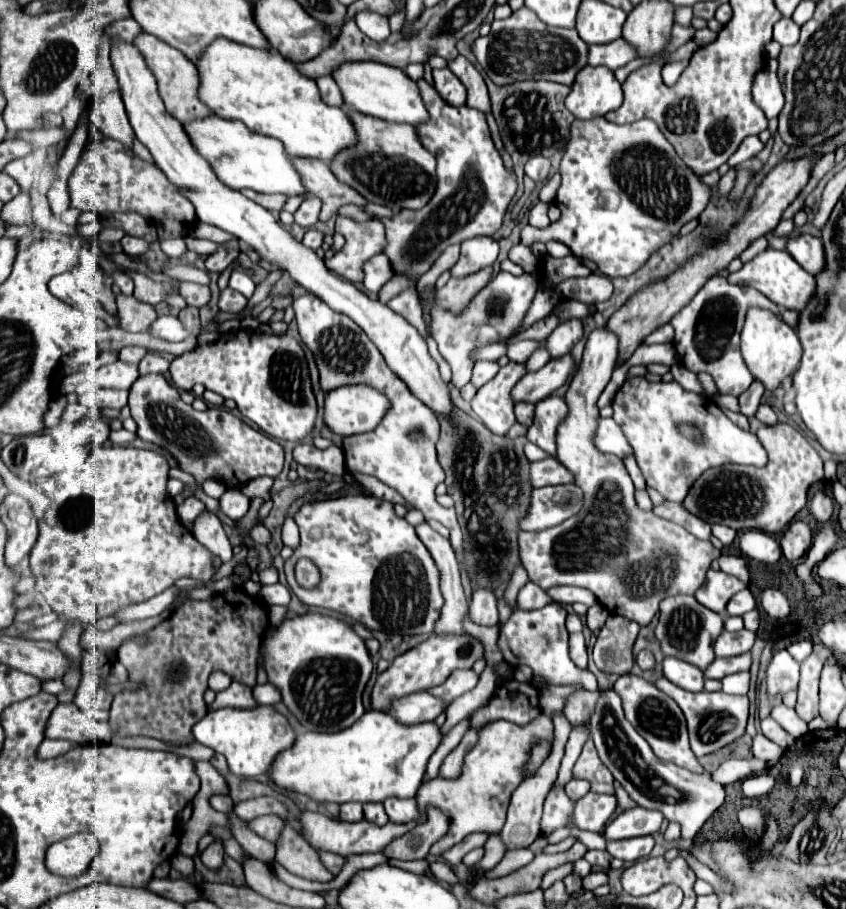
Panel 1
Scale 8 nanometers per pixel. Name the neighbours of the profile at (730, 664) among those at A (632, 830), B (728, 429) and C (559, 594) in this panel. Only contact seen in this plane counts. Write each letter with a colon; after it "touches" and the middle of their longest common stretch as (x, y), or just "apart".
A: apart
B: apart
C: apart

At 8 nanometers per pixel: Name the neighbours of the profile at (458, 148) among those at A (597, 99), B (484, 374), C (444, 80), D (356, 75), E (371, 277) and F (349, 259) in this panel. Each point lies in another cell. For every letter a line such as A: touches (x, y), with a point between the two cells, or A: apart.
A: apart
B: apart
C: touches (445, 100)
D: touches (423, 104)
E: touches (390, 262)
F: touches (385, 234)

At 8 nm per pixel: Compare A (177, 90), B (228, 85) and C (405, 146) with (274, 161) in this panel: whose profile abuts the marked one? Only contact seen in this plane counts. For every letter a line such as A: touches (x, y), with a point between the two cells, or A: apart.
A: touches (197, 117)
B: touches (254, 131)
C: apart

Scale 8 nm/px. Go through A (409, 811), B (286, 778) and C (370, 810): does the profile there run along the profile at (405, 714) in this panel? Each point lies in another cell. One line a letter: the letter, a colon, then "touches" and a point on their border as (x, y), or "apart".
A: apart
B: touches (407, 723)
C: apart

